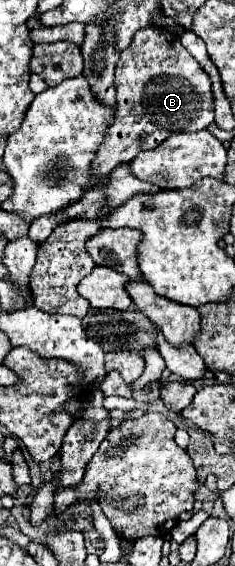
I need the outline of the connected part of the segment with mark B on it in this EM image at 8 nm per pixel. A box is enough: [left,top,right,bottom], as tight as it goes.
[93,26,215,178]

